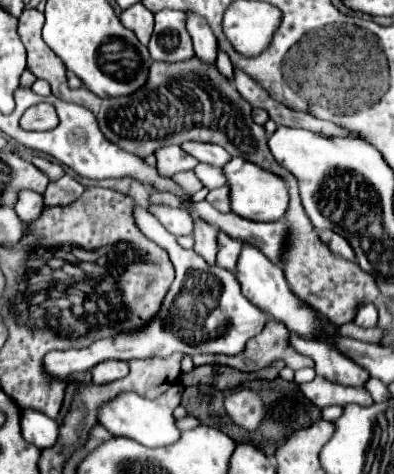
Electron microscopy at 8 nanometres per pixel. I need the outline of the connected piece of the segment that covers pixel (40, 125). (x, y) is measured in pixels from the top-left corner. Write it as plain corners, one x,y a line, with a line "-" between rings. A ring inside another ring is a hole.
38,103
34,107
30,107
22,119
20,119
22,129
26,131
50,131
58,125
58,115
54,105
50,103

